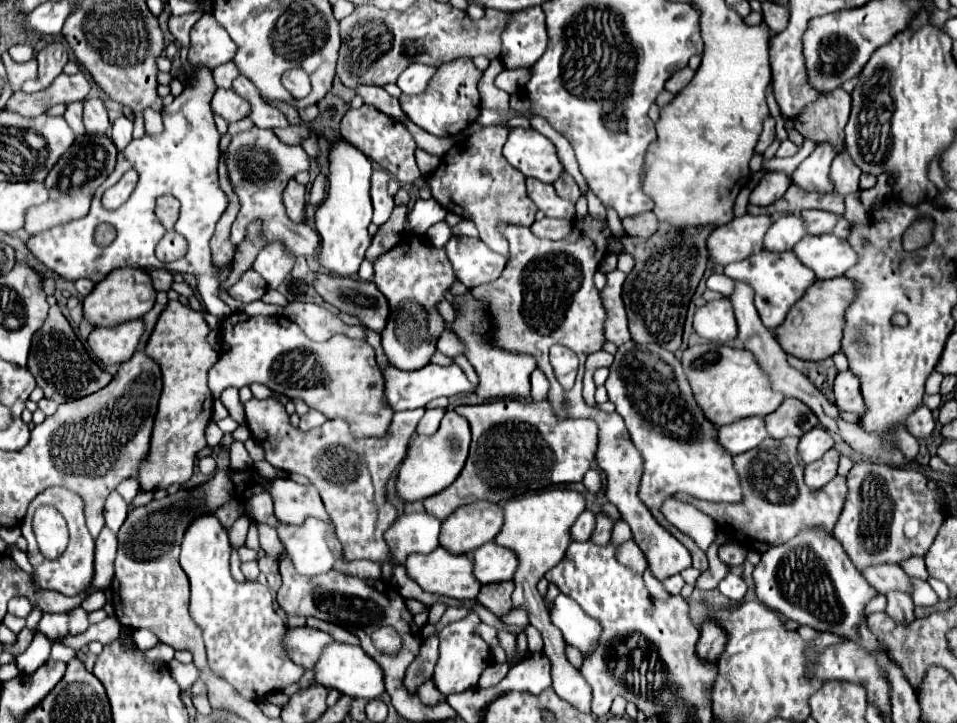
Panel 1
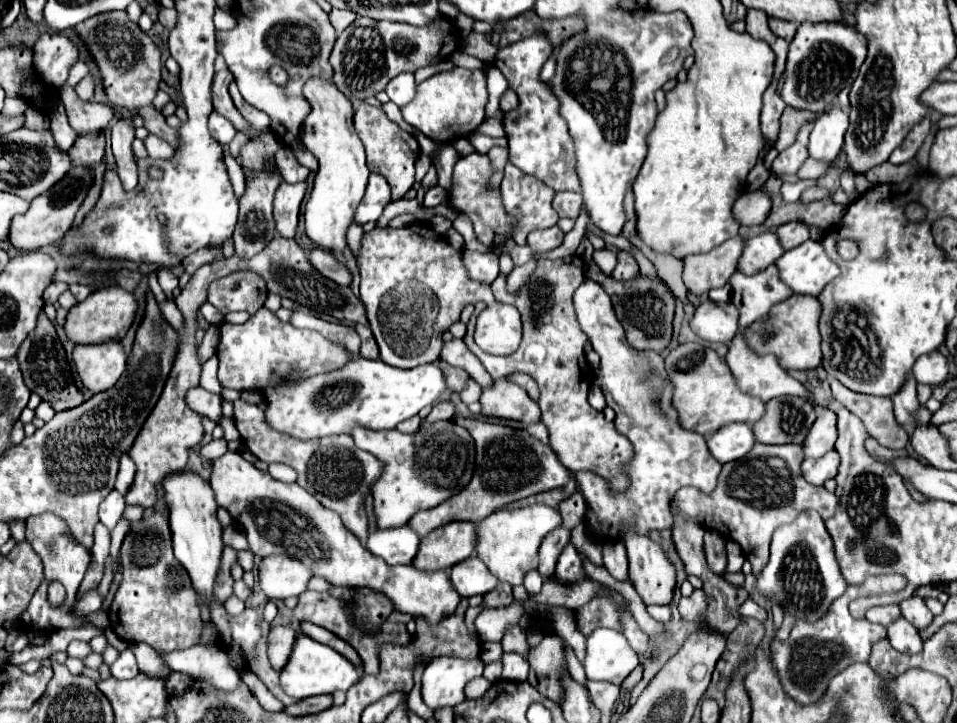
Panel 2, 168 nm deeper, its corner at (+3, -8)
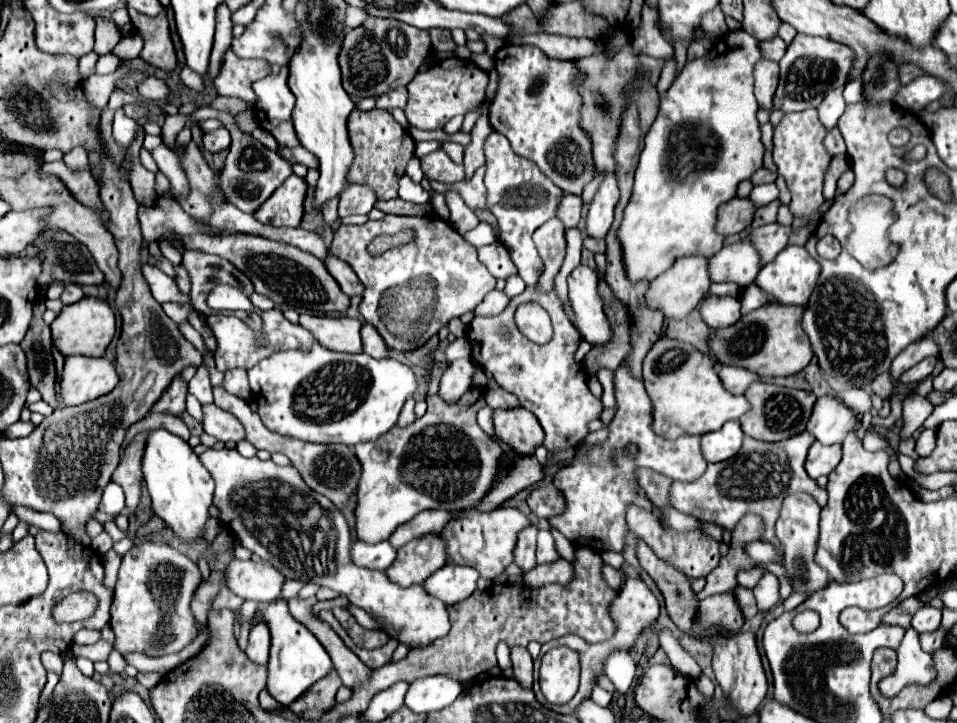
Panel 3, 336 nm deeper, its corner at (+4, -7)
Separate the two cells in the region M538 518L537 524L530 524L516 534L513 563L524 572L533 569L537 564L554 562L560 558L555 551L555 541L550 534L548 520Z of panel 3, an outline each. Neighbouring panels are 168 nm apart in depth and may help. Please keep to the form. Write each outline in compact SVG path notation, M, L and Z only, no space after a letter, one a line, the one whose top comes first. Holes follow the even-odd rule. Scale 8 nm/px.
M541 517L538 518L539 520L536 519L537 524L534 525L538 531L536 543L537 564L554 562L560 556L555 551L555 541L550 534L550 524L548 520L541 520Z
M531 524L516 534L516 544L513 547L513 563L524 572L528 572L528 570L537 566L537 534L537 528Z

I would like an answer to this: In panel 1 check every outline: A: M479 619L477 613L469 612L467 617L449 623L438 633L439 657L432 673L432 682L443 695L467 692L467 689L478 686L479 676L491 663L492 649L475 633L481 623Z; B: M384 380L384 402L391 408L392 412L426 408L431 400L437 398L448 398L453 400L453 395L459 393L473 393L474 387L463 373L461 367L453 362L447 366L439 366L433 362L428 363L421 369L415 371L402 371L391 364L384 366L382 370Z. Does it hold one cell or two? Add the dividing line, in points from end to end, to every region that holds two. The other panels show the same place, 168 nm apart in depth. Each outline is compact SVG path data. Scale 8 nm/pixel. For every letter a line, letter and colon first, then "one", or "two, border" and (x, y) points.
A: one
B: one

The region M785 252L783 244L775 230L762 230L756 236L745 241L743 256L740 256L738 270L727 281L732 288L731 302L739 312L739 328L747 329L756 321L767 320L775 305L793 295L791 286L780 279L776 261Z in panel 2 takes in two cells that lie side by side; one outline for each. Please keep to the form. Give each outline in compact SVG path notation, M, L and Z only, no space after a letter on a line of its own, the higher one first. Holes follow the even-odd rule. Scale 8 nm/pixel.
M762 230L745 241L743 256L740 256L738 270L745 274L759 273L760 270L776 264L785 252L775 230Z
M775 264L755 274L736 270L727 284L732 288L731 302L739 312L739 328L742 329L756 321L767 320L775 305L793 295L791 286L780 279Z

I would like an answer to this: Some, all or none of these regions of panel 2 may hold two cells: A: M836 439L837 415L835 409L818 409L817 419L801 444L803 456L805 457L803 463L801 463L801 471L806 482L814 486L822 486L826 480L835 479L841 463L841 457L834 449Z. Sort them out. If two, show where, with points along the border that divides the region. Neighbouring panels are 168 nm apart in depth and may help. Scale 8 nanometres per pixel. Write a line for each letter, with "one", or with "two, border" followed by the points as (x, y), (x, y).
A: two, border (833, 449), (818, 458), (805, 458)

